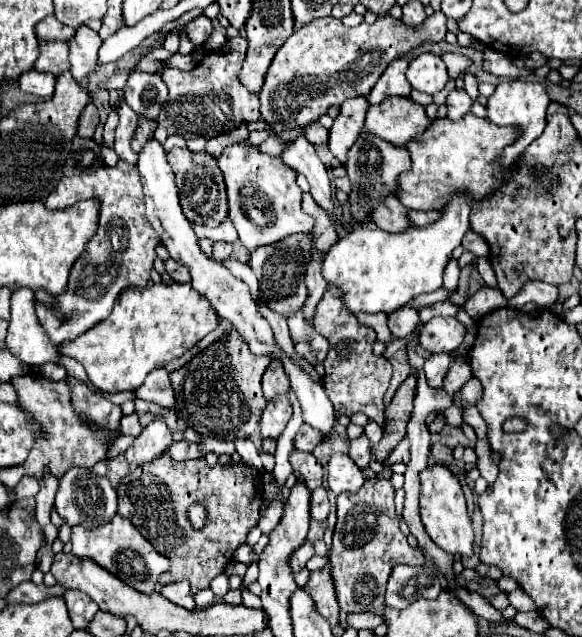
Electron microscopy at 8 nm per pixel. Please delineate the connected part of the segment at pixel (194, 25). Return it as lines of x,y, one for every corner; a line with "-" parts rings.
198,16
186,26
186,34
194,42
194,46
202,46
210,36
210,32
212,32
212,20
206,16

